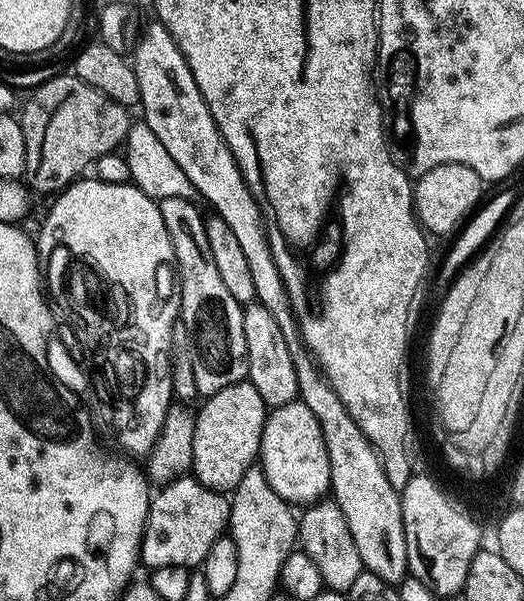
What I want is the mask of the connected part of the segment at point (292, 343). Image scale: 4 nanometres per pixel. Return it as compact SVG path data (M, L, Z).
M156 20L150 22L150 26L141 34L137 51L131 54L141 93L139 110L145 113L142 114L143 121L149 125L151 132L155 132L155 136L159 136L159 144L171 152L171 160L183 168L198 195L213 205L212 213L225 221L231 232L235 232L235 240L239 240L239 248L243 248L247 264L251 267L256 301L267 308L271 316L275 316L275 324L279 324L279 332L283 332L283 340L287 343L287 352L291 352L299 401L307 404L315 420L319 420L323 444L327 444L331 498L339 504L347 520L347 528L351 528L355 548L359 548L361 565L375 572L385 582L400 583L409 569L400 493L391 488L391 480L387 480L381 457L367 436L363 436L359 424L351 420L343 400L339 400L325 371L305 344L305 337L301 335L297 316L289 302L289 293L283 284L283 276L273 259L266 227L261 227L262 207L249 190L237 161L218 132L218 126L199 92L199 84L195 84L195 76L191 76L187 60L181 55L180 48L165 25Z

